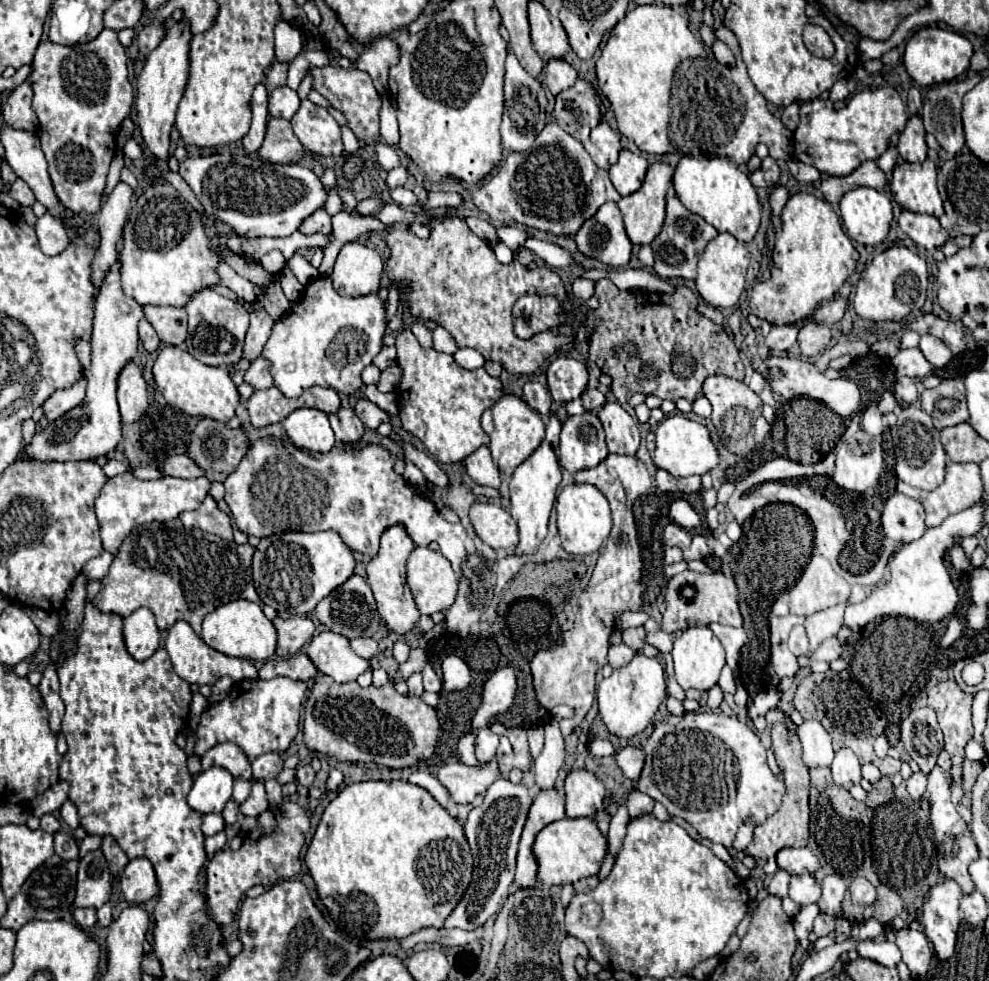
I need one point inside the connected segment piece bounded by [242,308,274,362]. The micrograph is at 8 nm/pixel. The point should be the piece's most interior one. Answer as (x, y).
(261, 324)

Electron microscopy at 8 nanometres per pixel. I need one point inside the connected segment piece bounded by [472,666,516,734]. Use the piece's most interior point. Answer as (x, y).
(499, 691)

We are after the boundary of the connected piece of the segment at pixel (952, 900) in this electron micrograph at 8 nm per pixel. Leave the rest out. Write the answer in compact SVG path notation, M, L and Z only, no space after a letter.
M952 880L932 886L924 896L922 924L926 938L934 944L940 960L948 960L956 948L956 932L960 926L960 886Z

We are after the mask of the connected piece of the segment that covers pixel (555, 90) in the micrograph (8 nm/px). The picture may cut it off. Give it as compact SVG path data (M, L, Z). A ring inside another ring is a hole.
M550 60L544 70L544 84L552 94L560 94L562 90L570 88L576 82L578 74L572 64L566 60Z

